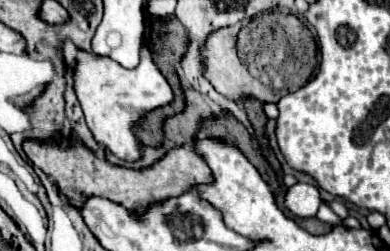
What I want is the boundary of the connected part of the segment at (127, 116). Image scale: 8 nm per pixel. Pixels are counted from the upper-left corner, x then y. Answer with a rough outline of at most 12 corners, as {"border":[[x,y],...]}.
{"border":[[146,45],[136,69],[78,51],[72,83],[94,139],[142,157],[136,129],[174,91]]}

